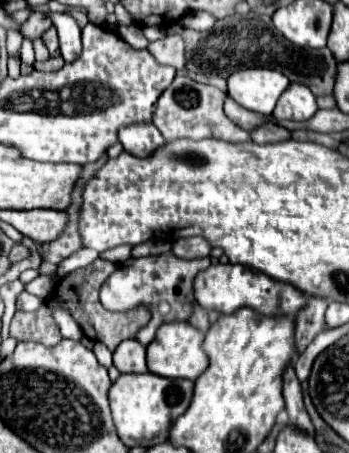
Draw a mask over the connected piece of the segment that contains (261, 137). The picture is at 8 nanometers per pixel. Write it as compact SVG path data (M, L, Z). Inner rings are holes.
M266 123L266 125L258 127L250 135L252 135L252 141L256 141L256 143L278 143L278 141L290 139L290 131L288 129L272 125L272 123Z

